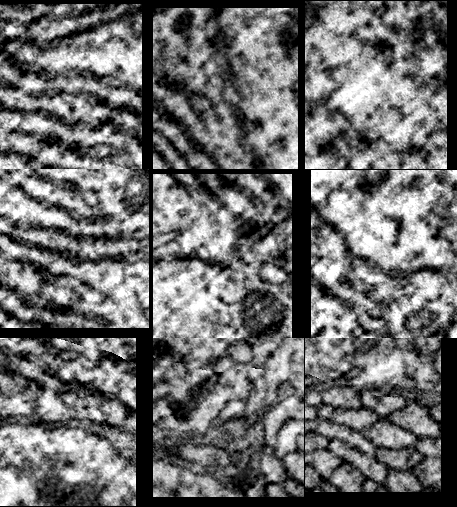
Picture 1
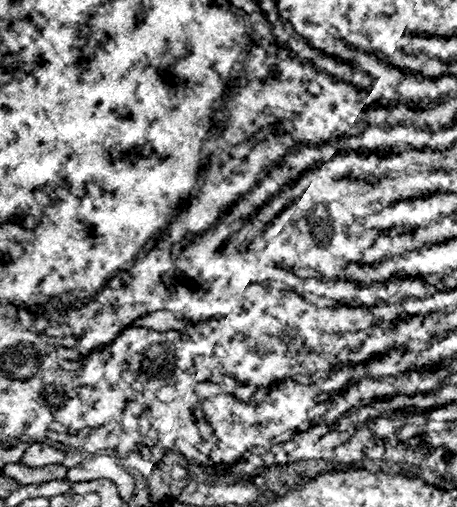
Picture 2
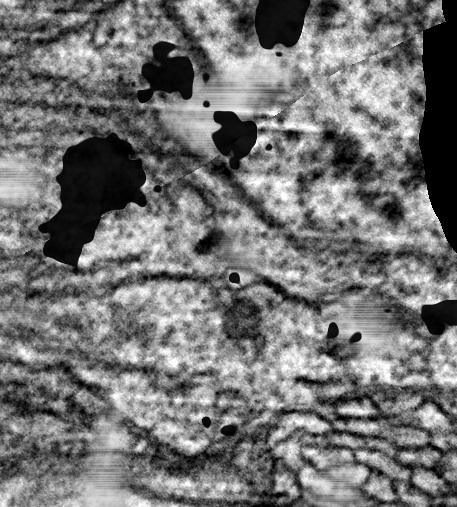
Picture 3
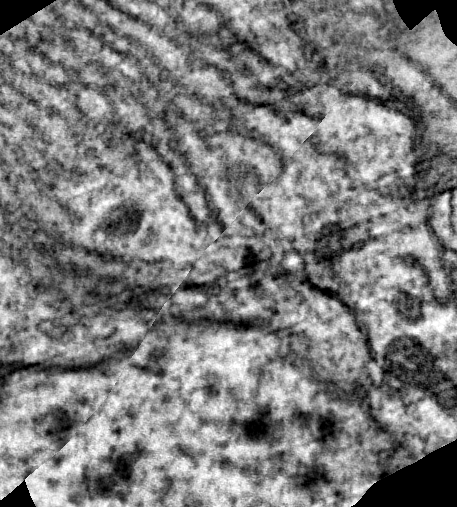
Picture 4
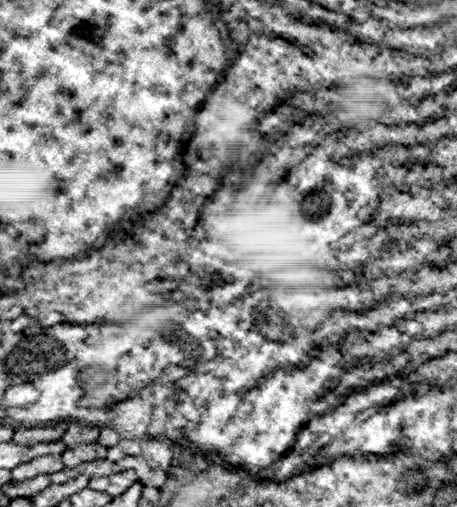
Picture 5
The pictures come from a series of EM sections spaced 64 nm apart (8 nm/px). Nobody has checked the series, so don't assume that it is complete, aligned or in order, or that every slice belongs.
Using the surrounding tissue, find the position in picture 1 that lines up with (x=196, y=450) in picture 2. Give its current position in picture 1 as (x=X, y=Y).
(x=217, y=412)

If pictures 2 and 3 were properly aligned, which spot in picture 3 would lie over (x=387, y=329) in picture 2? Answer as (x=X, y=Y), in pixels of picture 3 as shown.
(x=28, y=324)

